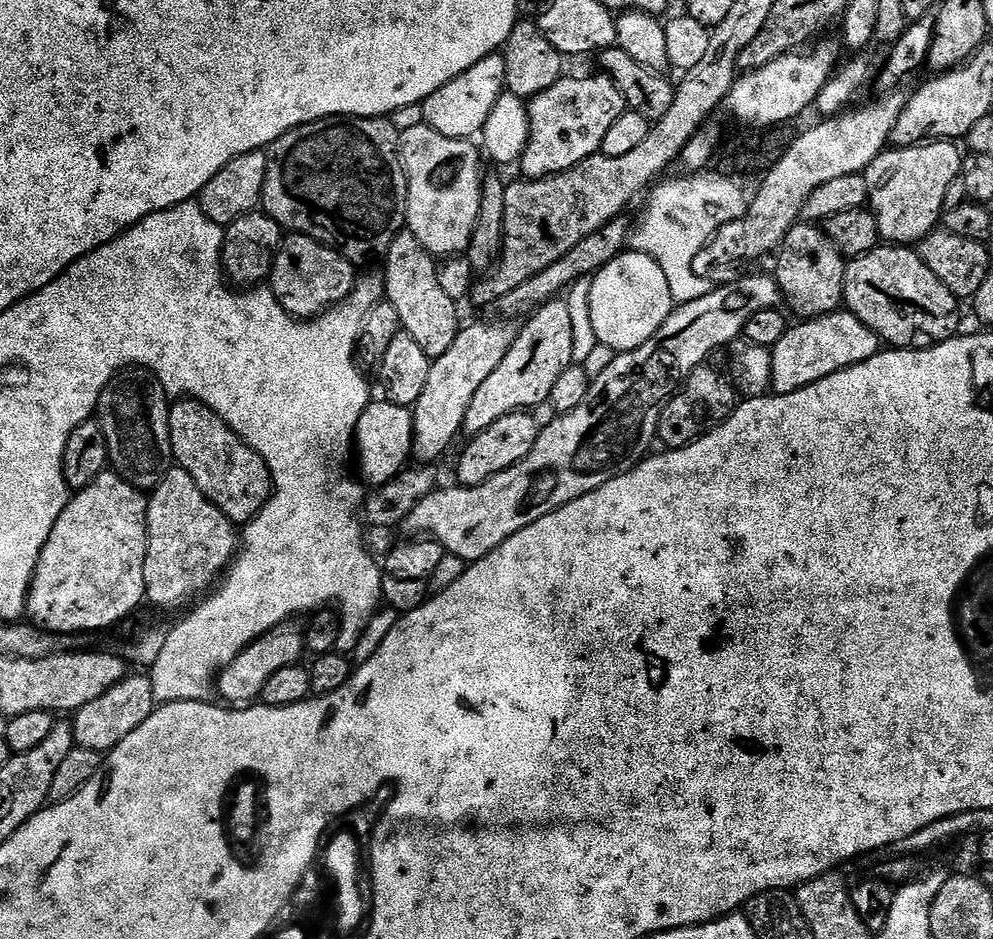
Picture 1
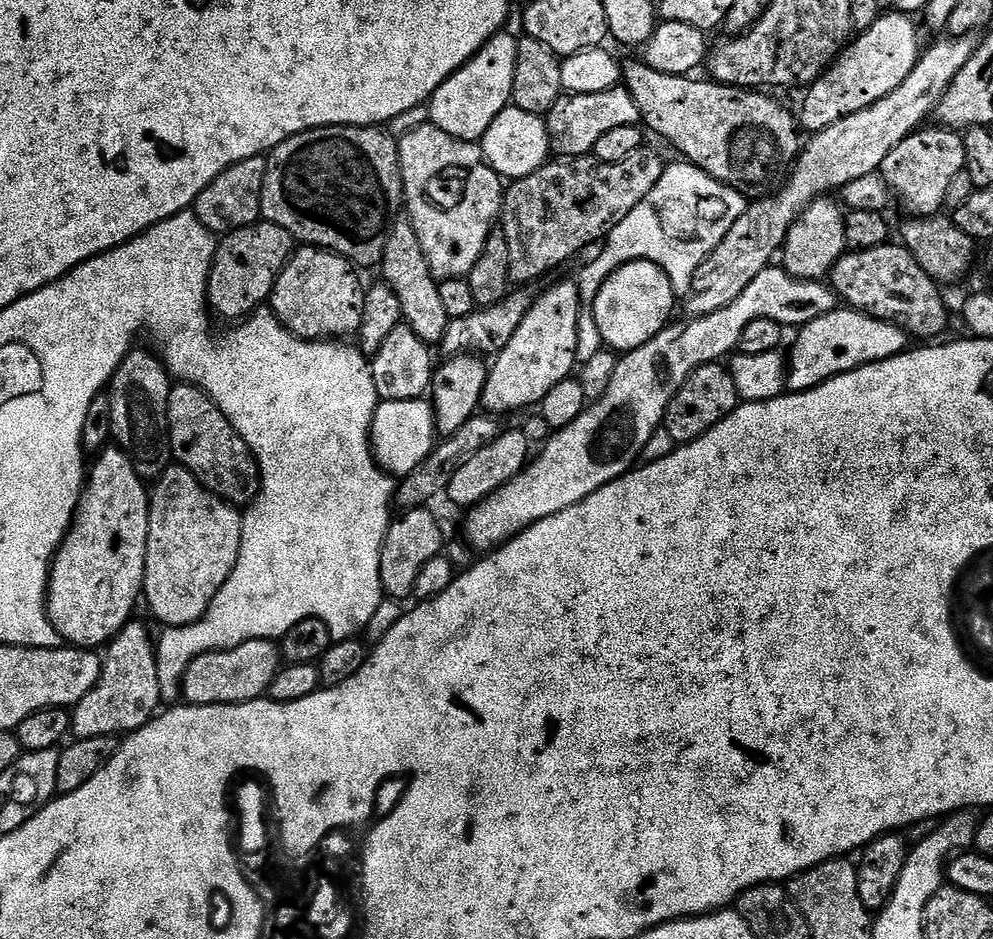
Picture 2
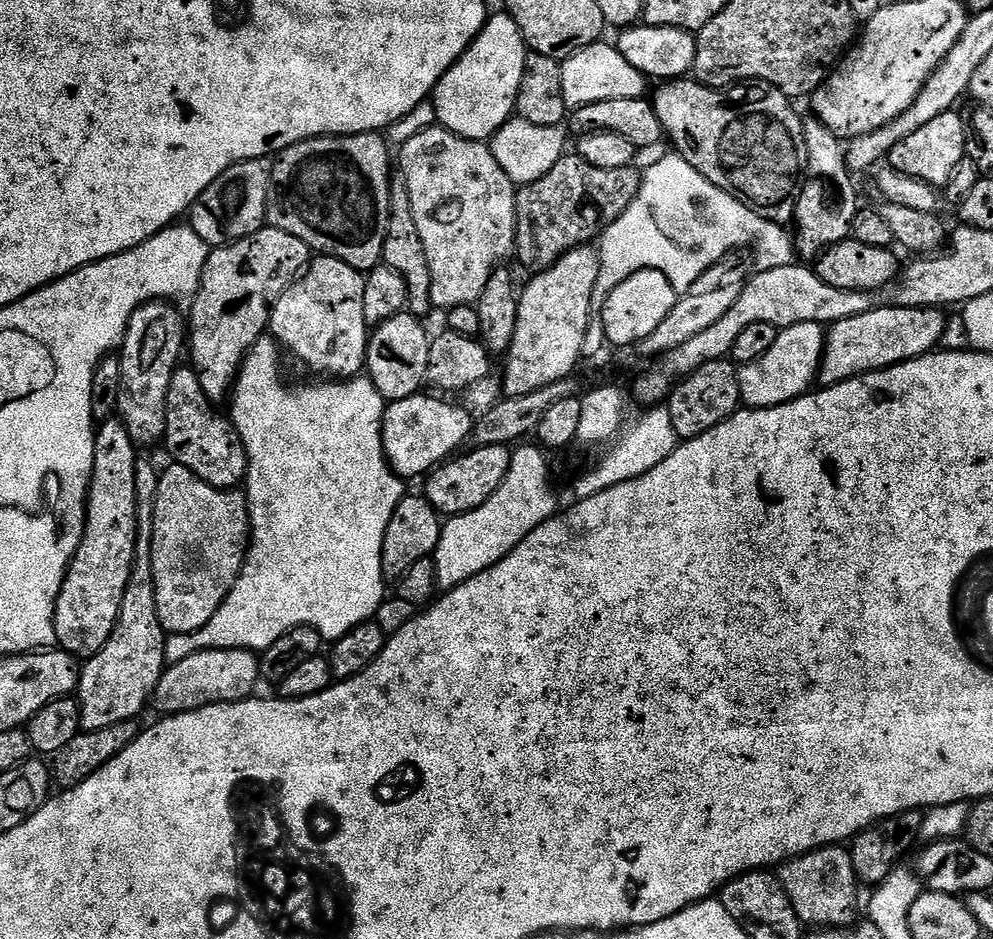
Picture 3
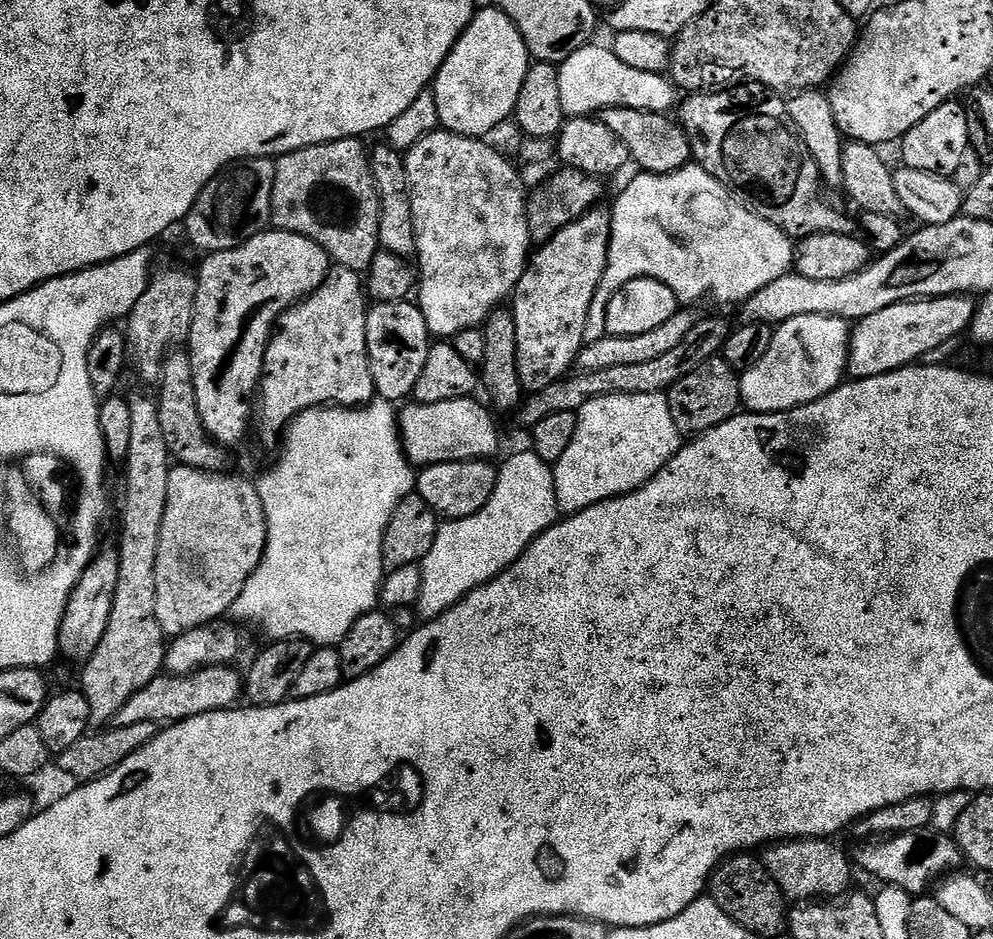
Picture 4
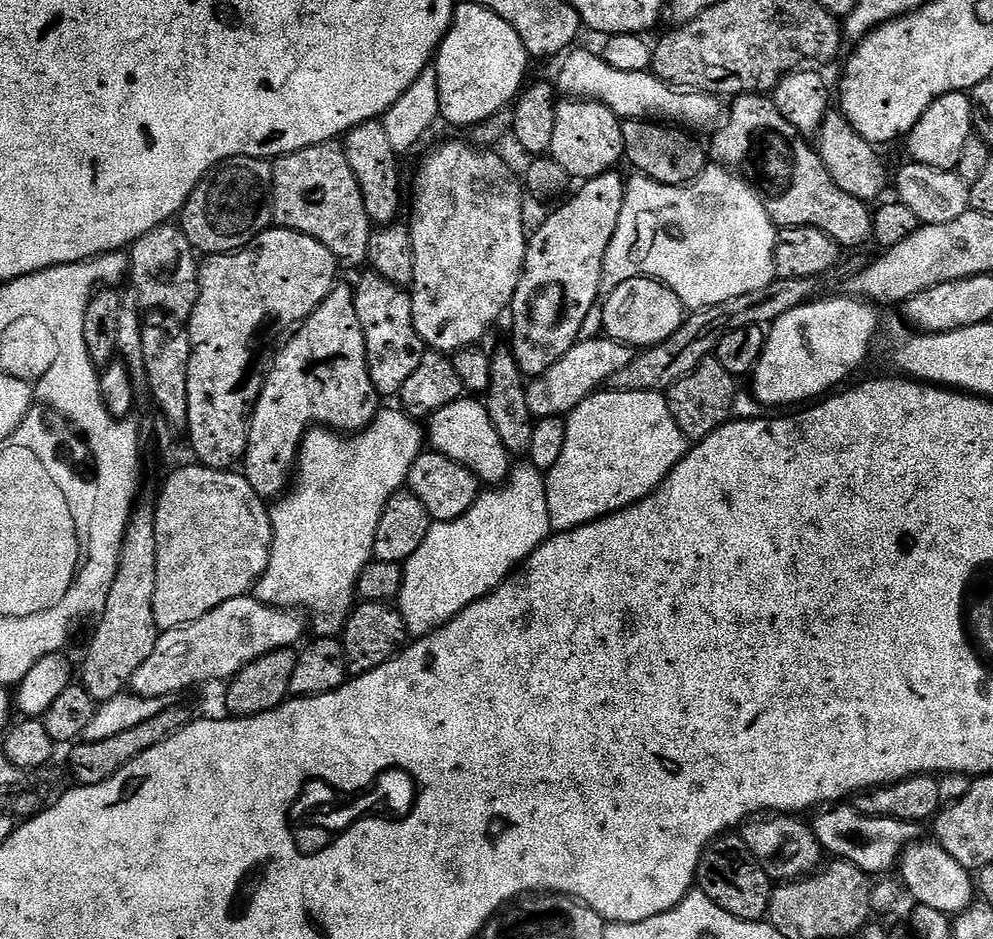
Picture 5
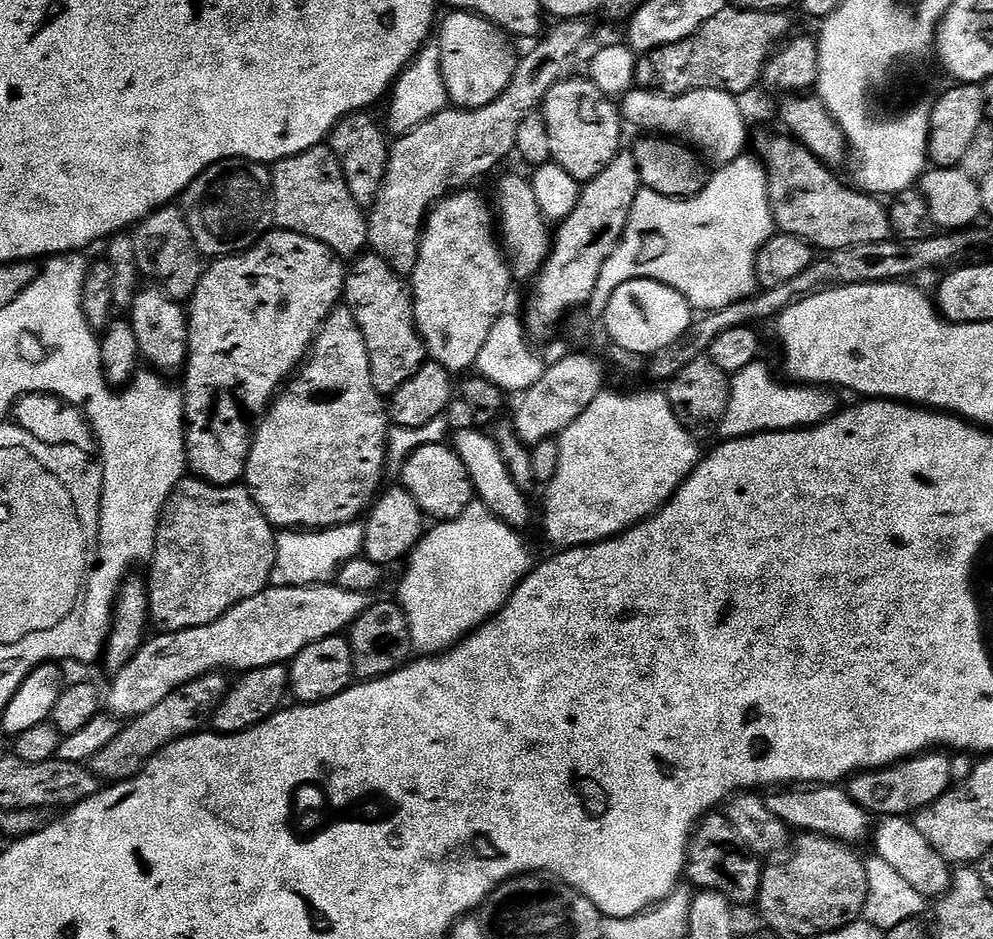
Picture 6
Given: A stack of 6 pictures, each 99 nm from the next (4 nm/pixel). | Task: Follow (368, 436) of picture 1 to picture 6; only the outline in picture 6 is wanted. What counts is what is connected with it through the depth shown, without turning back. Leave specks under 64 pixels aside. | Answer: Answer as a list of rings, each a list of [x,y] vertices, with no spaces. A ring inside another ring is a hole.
[[[467,426],[456,436],[454,447],[458,458],[462,458],[462,466],[470,474],[472,491],[478,500],[491,510],[502,522],[512,528],[524,530],[532,520],[532,508],[528,505],[529,497],[518,486],[514,486],[514,478],[510,478],[510,470],[506,470],[506,462],[502,462],[502,454],[498,450],[495,439],[488,436],[487,431],[476,426]]]

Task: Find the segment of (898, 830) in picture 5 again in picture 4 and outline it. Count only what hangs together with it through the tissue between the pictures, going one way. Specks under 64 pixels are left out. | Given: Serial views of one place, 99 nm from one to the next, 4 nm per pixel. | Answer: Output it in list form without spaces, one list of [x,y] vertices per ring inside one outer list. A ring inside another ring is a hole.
[[[917,830],[915,832],[898,832],[875,842],[864,842],[854,852],[854,864],[857,869],[877,876],[884,884],[892,888],[901,888],[911,894],[924,894],[933,887],[932,880],[955,873],[959,864],[965,863],[964,853],[956,845],[951,835],[941,834],[935,830]]]

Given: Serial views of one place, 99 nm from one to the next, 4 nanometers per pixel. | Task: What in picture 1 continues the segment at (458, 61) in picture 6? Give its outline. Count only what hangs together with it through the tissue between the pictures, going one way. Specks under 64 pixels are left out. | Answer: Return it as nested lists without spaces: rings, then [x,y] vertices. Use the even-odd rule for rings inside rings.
[[[493,54],[482,58],[482,62],[470,66],[470,70],[458,74],[458,78],[446,82],[446,86],[434,90],[434,94],[424,99],[424,123],[438,130],[438,134],[446,134],[446,138],[472,140],[479,137],[494,104],[506,91],[505,82],[506,62],[503,55]]]

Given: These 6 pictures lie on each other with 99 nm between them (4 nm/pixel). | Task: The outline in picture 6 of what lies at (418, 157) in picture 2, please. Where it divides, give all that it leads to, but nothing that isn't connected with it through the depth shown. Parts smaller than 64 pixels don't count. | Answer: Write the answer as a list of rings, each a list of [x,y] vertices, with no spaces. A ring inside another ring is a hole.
[[[457,190],[444,197],[439,204],[433,207],[429,212],[427,221],[424,225],[424,235],[420,237],[420,253],[418,254],[418,266],[410,277],[410,287],[412,290],[412,301],[414,302],[414,314],[416,315],[416,329],[420,332],[420,337],[424,339],[424,346],[427,355],[435,363],[440,364],[453,374],[464,372],[467,368],[471,369],[475,365],[478,354],[482,354],[482,346],[486,346],[486,337],[489,336],[494,322],[499,316],[505,315],[508,304],[508,295],[512,292],[514,285],[514,273],[509,257],[502,247],[501,237],[498,235],[498,224],[494,219],[494,208],[491,203],[488,204],[473,190]]]

